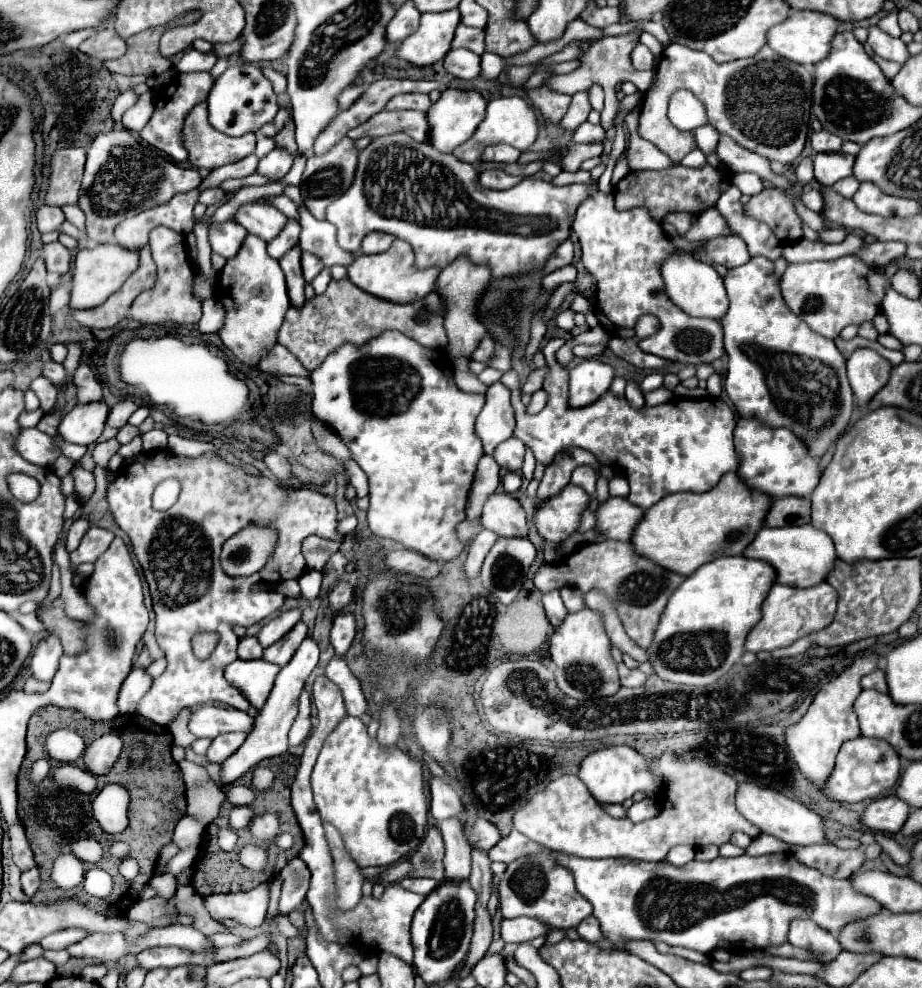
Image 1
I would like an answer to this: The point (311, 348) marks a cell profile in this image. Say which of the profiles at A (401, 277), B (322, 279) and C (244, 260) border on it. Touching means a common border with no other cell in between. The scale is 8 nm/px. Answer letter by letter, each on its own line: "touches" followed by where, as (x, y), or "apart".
A: touches (385, 299)
B: touches (326, 289)
C: touches (282, 322)

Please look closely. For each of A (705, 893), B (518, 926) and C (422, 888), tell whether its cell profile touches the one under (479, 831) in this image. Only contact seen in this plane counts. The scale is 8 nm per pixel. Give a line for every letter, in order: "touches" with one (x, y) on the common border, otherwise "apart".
A: touches (494, 845)
B: apart
C: apart

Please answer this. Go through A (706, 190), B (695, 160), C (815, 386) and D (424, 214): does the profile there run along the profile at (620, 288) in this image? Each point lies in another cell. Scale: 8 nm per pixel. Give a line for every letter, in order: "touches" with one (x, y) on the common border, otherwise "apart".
A: touches (634, 207)
B: apart
C: touches (722, 336)
D: touches (579, 206)

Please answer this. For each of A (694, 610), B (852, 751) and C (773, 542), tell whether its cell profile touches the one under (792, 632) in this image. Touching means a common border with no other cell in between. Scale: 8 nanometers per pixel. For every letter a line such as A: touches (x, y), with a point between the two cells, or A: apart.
A: touches (760, 619)
B: apart
C: touches (799, 587)

